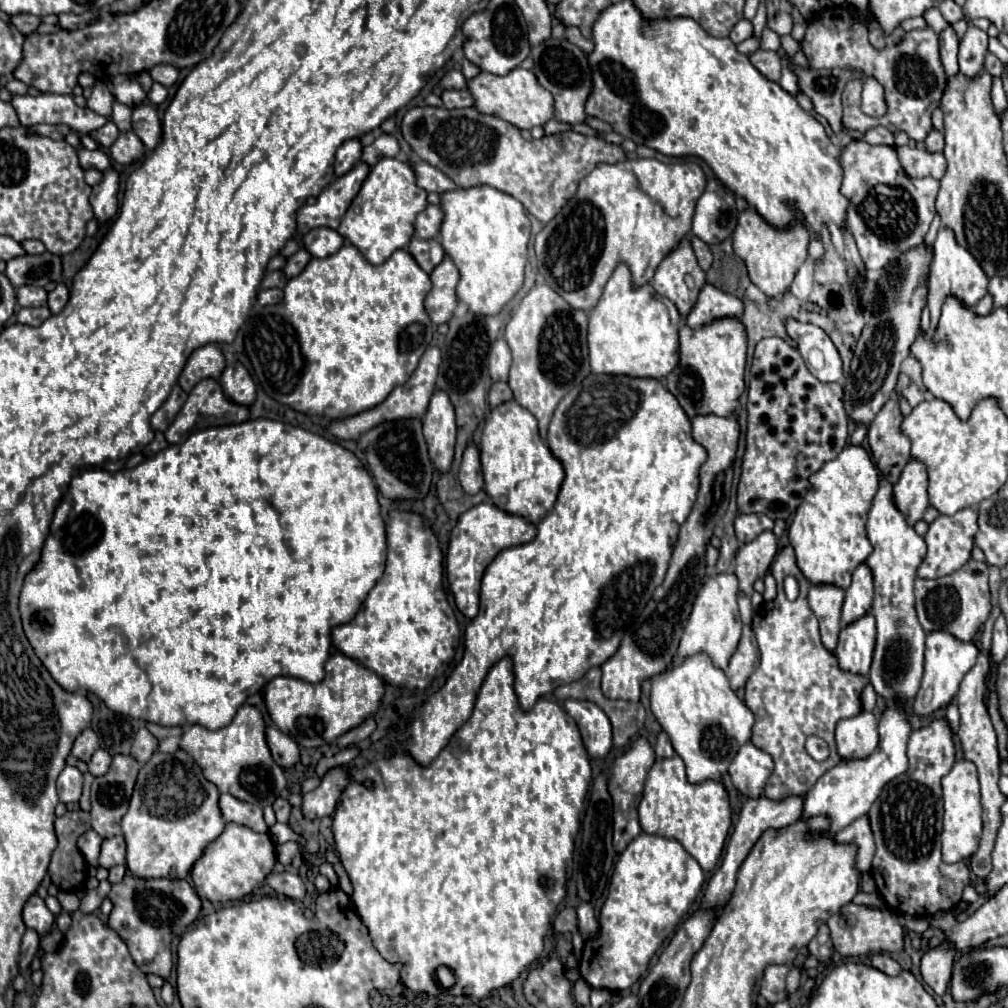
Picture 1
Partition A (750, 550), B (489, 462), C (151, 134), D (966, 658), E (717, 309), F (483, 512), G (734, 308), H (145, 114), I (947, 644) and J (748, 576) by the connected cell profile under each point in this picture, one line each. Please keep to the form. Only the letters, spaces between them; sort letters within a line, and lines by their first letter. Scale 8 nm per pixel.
A J
B
C H
D I
E G
F

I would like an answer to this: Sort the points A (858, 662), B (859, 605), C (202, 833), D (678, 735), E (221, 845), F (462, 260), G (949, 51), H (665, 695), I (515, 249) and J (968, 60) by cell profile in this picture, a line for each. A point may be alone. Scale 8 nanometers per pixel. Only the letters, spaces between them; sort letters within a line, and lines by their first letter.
A
B
C
D H
E
F I
G
J

